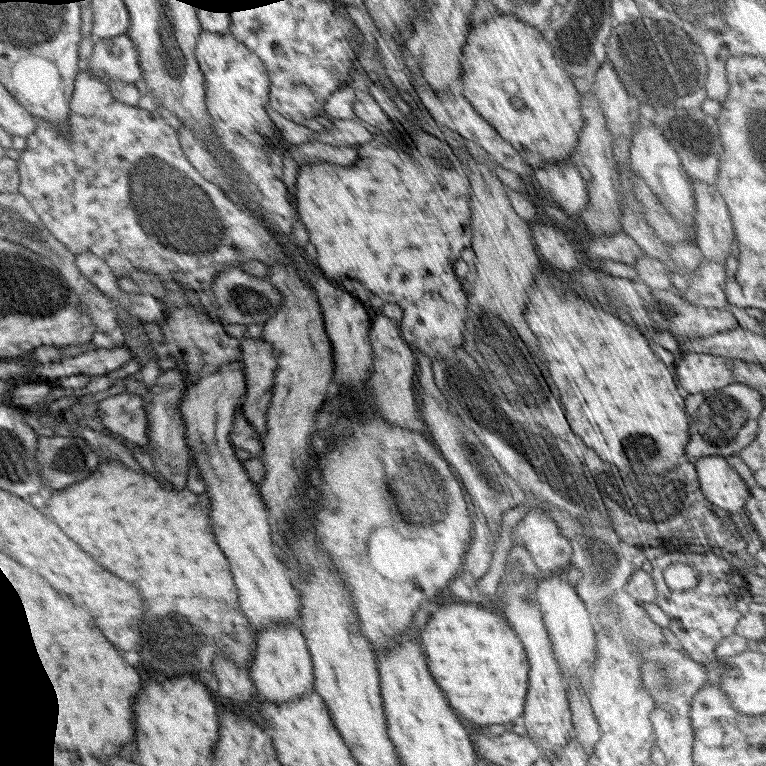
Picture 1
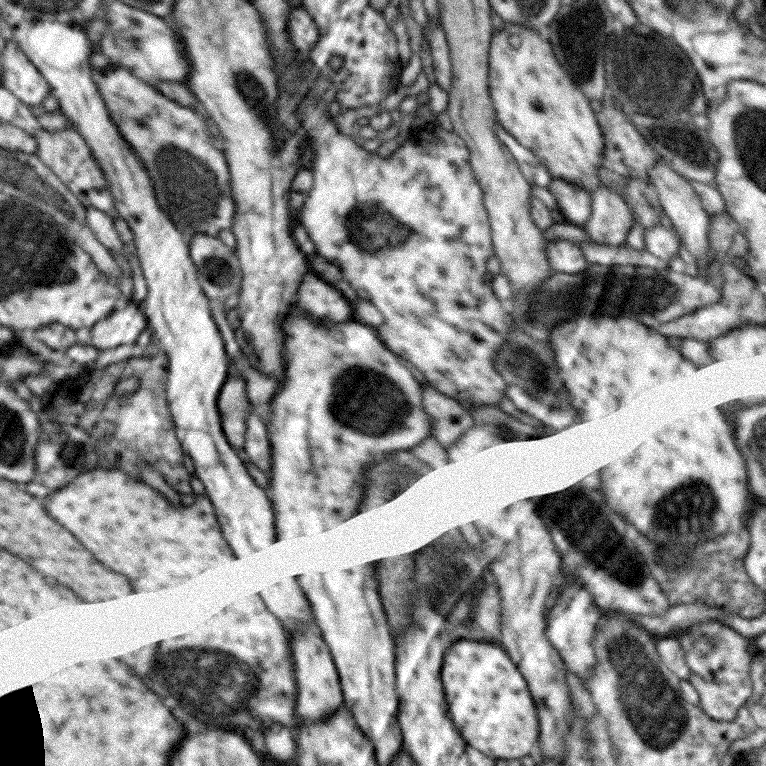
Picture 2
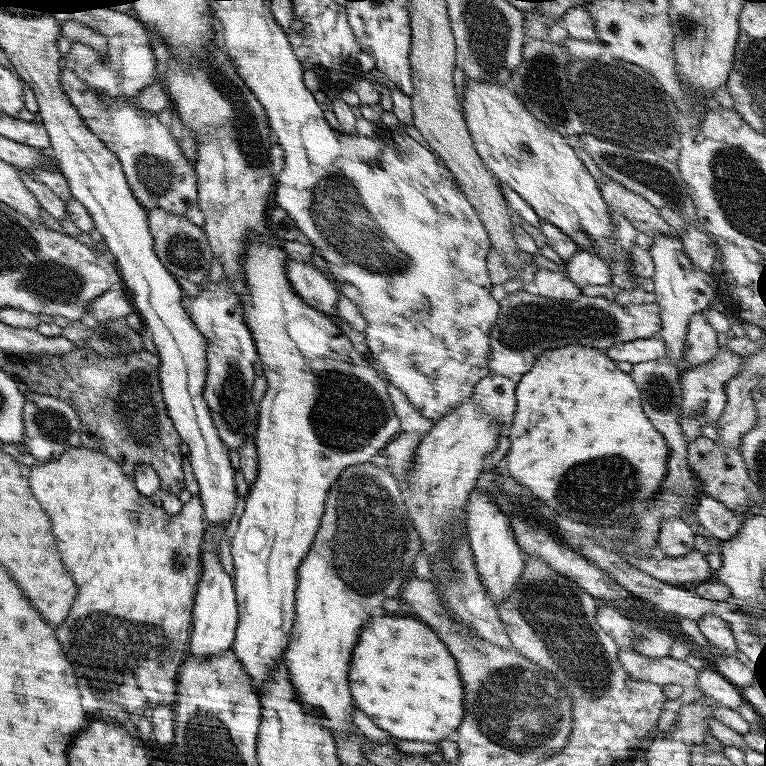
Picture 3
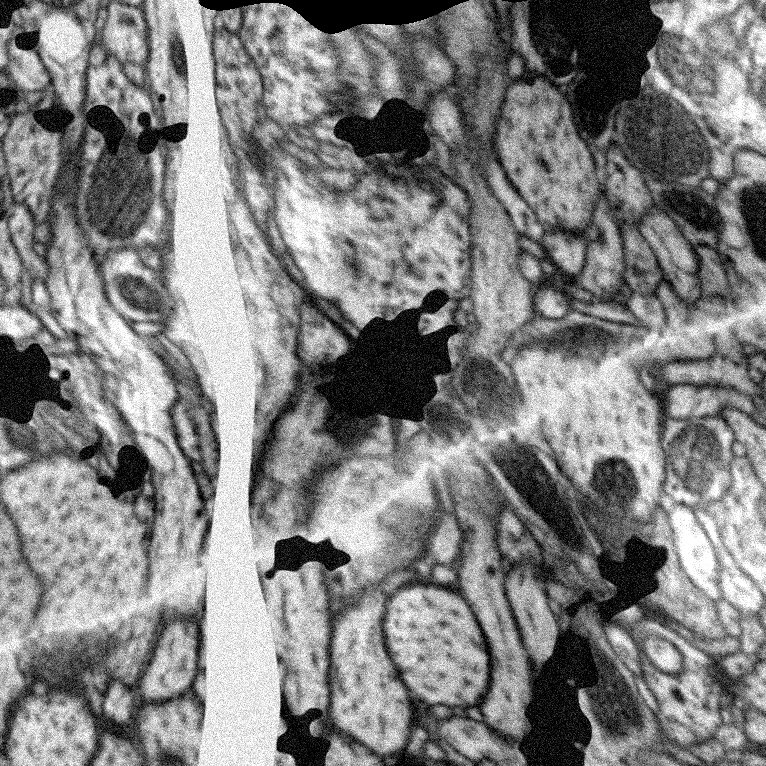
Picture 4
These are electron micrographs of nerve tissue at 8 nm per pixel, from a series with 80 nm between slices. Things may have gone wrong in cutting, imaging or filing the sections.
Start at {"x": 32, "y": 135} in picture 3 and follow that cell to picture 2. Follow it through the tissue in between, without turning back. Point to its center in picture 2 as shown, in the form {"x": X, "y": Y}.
{"x": 12, "y": 111}

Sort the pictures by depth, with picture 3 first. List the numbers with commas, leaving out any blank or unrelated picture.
3, 2, 4, 1

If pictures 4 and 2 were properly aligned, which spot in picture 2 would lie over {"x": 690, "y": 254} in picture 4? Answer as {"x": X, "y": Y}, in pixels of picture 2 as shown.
{"x": 689, "y": 189}

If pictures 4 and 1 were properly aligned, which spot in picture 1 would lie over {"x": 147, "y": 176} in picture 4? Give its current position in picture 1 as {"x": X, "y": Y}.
{"x": 195, "y": 188}

